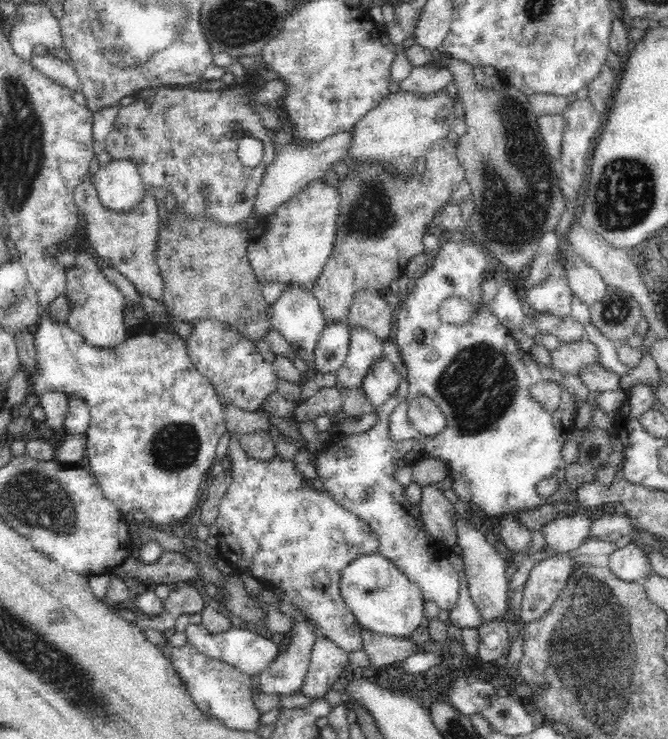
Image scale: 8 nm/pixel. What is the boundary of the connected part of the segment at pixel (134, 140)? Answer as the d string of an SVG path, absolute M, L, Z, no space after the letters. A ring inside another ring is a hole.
M281 77L266 82L264 88L254 93L236 85L221 91L158 87L154 96L119 107L106 137L105 150L111 160L133 161L145 186L162 186L167 188L166 192L172 192L175 206L187 216L208 212L222 224L238 224L253 212L266 167L276 156L274 140L248 98L266 107L268 102L275 103L282 98L287 88ZM246 136L263 142L264 156L258 166L244 166L238 158L239 140ZM202 186L210 188L206 198L200 192Z

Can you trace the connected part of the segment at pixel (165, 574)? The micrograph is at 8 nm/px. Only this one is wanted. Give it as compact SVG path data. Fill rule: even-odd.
M163 552L161 557L153 564L143 563L127 556L114 570L111 576L118 578L137 578L141 583L154 582L154 584L176 583L190 584L202 590L198 584L196 572L198 567L186 555L180 552Z

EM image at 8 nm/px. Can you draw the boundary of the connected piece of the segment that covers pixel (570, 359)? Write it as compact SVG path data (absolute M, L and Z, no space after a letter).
M587 339L562 343L558 349L550 353L553 367L563 376L578 376L580 368L599 362L598 348Z

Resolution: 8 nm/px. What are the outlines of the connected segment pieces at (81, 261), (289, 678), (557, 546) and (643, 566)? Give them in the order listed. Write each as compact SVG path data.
M76 249L75 266L65 274L67 288L64 295L71 303L71 310L66 316L67 326L81 336L83 343L90 346L106 349L122 345L127 340L123 317L125 297L116 285L102 275L97 259L85 250Z
M293 618L293 626L289 631L290 642L283 653L277 655L272 664L257 674L255 688L264 694L290 696L298 693L308 666L314 643L314 623L310 619Z
M586 511L552 519L541 528L546 548L557 554L571 554L590 537L590 528L595 519Z
M636 542L618 548L610 557L609 569L618 580L626 582L641 581L652 571L646 553Z

